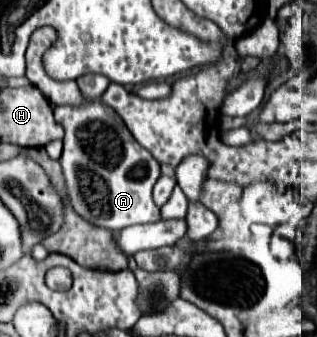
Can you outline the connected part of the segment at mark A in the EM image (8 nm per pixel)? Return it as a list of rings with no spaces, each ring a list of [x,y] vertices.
[[[64,104],[54,106],[54,116],[66,130],[60,166],[70,204],[78,216],[98,228],[114,232],[130,224],[162,220],[160,208],[152,198],[152,188],[160,176],[160,164],[134,140],[122,118],[112,108],[104,104],[84,106],[80,110]]]

